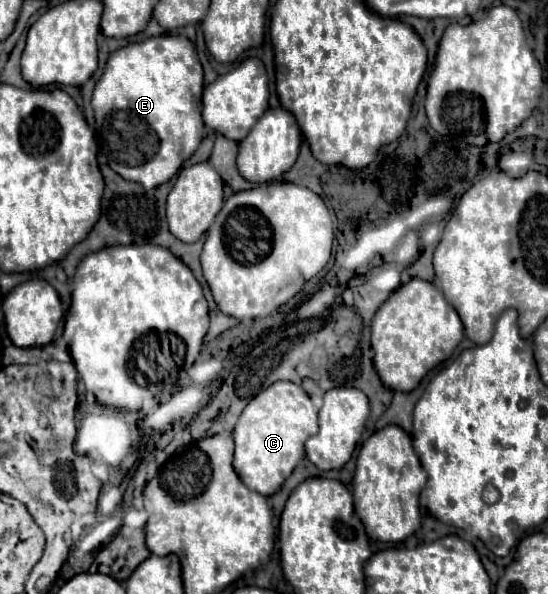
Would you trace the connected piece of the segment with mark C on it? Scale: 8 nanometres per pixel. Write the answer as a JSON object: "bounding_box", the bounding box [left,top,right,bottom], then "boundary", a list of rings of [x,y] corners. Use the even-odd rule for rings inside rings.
{"bounding_box":[234,382,318,496],"boundary":[[[274,382],[250,400],[234,428],[234,468],[240,480],[262,496],[276,494],[304,458],[304,442],[314,436],[316,430],[318,412],[308,394],[294,382]]]}

